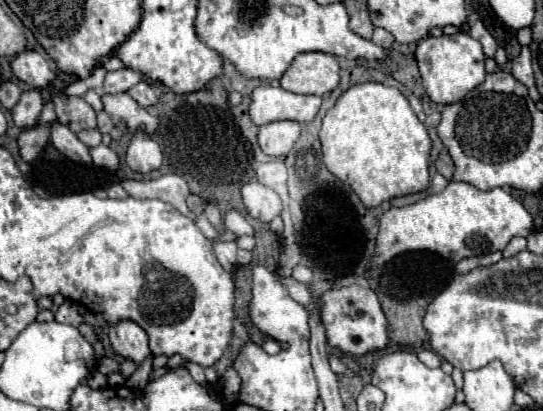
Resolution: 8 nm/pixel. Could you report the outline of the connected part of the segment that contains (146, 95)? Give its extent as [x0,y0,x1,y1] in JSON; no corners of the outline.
[129,80,157,108]

